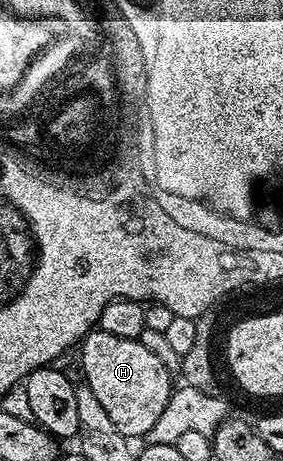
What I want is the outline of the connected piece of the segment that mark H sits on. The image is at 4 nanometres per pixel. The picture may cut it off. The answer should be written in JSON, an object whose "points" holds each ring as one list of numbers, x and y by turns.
{"points":[[92,329,81,341,83,347,83,375,85,386,93,389,97,401,109,413,113,425,122,435,142,437,157,425,157,417,165,413,173,392,173,374,161,363,156,354,149,352,138,339,113,337]]}

